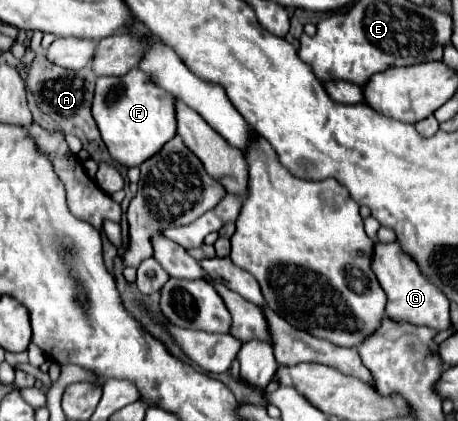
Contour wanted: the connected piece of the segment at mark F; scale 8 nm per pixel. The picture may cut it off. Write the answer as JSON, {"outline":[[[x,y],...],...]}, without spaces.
{"outline":[[[137,67],[123,77],[97,79],[93,117],[97,121],[97,127],[111,157],[127,167],[141,165],[177,133],[175,97],[165,89],[161,89],[159,85],[155,85],[151,77],[147,73],[141,73],[141,69]]]}

